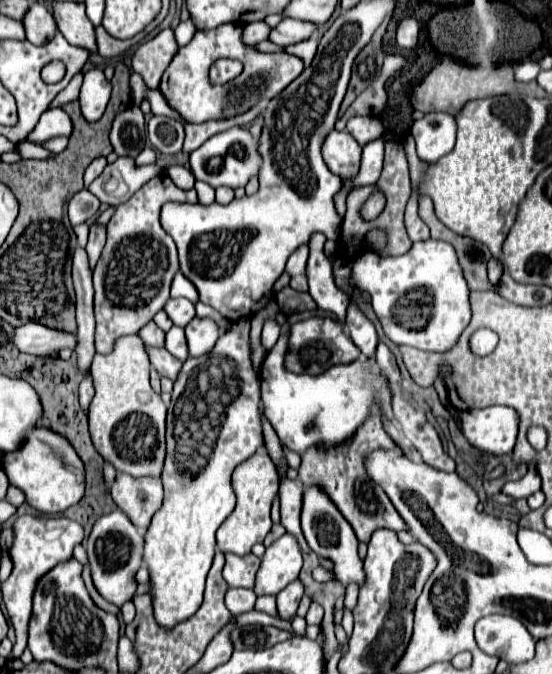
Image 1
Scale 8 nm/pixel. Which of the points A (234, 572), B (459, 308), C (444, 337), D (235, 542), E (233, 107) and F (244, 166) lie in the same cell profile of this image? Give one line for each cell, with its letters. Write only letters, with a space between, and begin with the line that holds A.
A
B C
D
E
F

